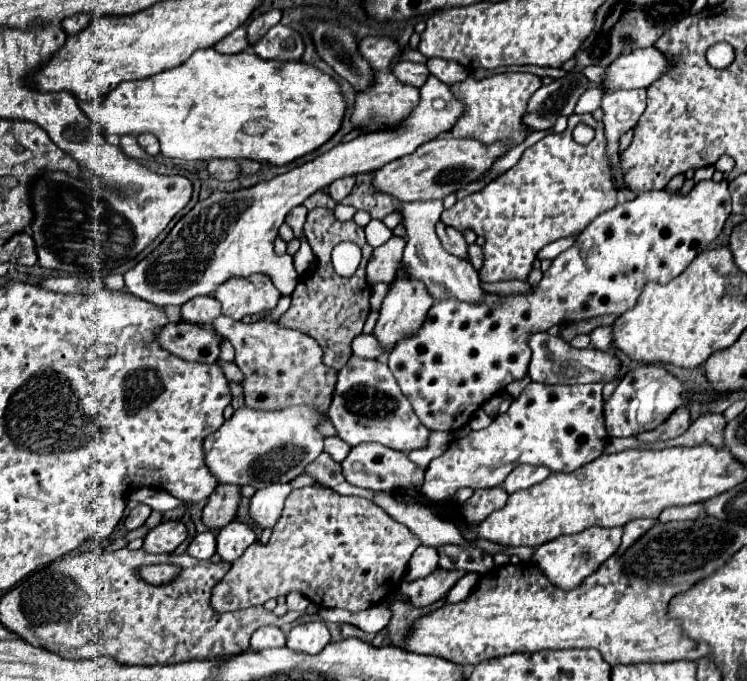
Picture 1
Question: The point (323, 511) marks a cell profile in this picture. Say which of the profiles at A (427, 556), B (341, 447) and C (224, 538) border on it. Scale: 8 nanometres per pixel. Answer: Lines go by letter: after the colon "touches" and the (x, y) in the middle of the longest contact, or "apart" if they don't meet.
A: touches (407, 563)
B: apart
C: touches (243, 552)

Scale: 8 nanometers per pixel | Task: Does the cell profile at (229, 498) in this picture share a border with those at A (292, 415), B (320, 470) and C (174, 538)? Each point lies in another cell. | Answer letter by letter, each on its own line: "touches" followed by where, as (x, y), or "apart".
A: touches (229, 484)
B: apart
C: apart

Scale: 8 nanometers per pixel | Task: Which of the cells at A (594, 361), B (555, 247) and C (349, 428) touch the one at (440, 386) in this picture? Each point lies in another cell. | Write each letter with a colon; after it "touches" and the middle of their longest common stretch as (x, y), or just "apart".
A: touches (529, 347)
B: touches (566, 249)
C: touches (405, 396)

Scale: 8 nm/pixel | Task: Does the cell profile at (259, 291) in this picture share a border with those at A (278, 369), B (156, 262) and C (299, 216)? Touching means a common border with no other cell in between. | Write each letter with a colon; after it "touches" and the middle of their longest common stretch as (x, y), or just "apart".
A: touches (230, 317)
B: touches (250, 275)
C: apart

